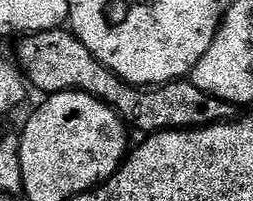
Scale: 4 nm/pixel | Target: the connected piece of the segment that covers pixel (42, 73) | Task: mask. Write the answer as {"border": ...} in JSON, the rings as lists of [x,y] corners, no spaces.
{"border":[[[65,27],[23,36],[17,44],[17,67],[42,94],[75,91],[103,100],[122,119],[123,124],[141,134],[184,132],[187,128],[207,128],[213,124],[228,124],[235,119],[235,105],[200,90],[189,78],[157,86],[124,82],[124,78],[112,74],[112,70],[101,64],[96,54],[92,54],[92,50],[88,50],[88,46],[84,46],[84,42],[80,42],[80,38]]]}

